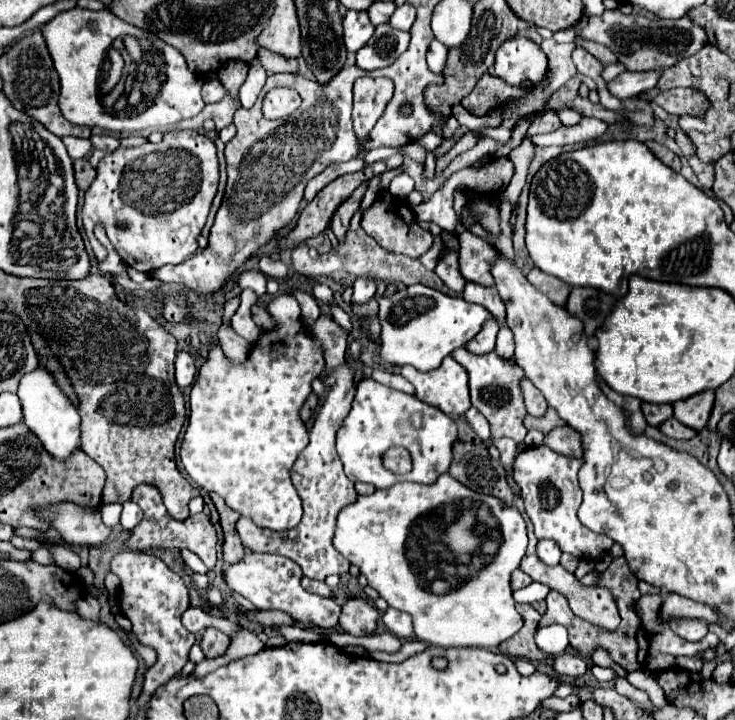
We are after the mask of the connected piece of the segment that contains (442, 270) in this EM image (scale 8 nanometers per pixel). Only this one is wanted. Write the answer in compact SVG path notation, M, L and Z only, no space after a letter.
M450 251L437 263L435 273L439 275L439 279L455 293L463 293L465 287L465 279L459 273L458 252Z

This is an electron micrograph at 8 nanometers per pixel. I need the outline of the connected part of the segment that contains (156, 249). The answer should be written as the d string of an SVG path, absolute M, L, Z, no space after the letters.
M173 129L165 133L161 143L145 143L141 147L125 149L119 147L115 153L105 155L97 165L97 177L93 179L91 187L85 191L85 205L83 205L83 225L87 237L91 239L93 253L99 261L107 257L107 249L95 239L93 227L97 223L105 225L107 237L121 255L121 259L143 273L151 273L161 265L177 265L187 261L197 249L197 237L205 227L213 197L219 185L219 161L217 161L217 147L213 139L205 137L195 129Z

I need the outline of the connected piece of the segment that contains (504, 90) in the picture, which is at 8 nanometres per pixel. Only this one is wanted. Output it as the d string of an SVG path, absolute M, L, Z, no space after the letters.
M485 73L479 83L475 85L475 89L463 97L461 105L475 115L487 115L491 109L495 109L501 103L505 103L511 97L523 97L527 93L527 89L523 87L511 87L507 85L503 79Z

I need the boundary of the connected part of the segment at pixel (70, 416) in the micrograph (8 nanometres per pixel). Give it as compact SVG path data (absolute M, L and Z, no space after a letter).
M37 367L33 373L23 377L17 391L23 405L23 423L39 437L45 451L53 459L69 459L81 447L81 431L79 431L79 413L73 403L63 395L63 391L53 381L51 373L43 367Z

